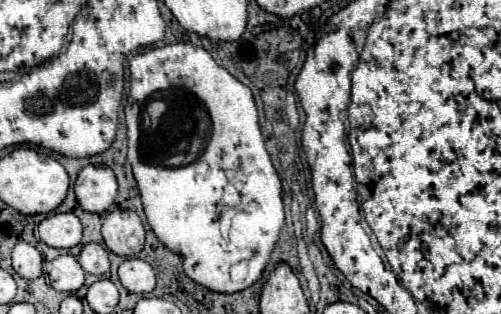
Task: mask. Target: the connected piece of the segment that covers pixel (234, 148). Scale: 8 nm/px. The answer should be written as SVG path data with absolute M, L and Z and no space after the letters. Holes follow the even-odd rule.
M177 43L177 45L165 45L157 49L149 49L145 53L137 53L129 59L129 95L125 105L127 115L127 131L129 131L129 163L133 167L133 175L139 185L143 209L147 215L147 221L157 235L157 239L183 259L185 273L197 281L199 285L217 291L217 293L237 293L245 287L253 285L261 279L261 273L267 265L267 259L275 247L275 241L279 237L279 229L285 223L285 211L283 211L283 189L279 175L271 163L271 157L265 149L265 139L259 129L259 117L257 117L257 105L253 99L253 93L247 85L243 85L239 79L235 79L227 69L219 67L215 59L203 49L193 47L191 43ZM169 87L184 87L193 95L197 95L211 117L211 139L203 151L203 155L185 167L153 167L139 159L137 143L131 141L131 133L141 133L139 129L139 115L145 99L161 89ZM235 187L239 193L239 205L227 203L225 189Z

